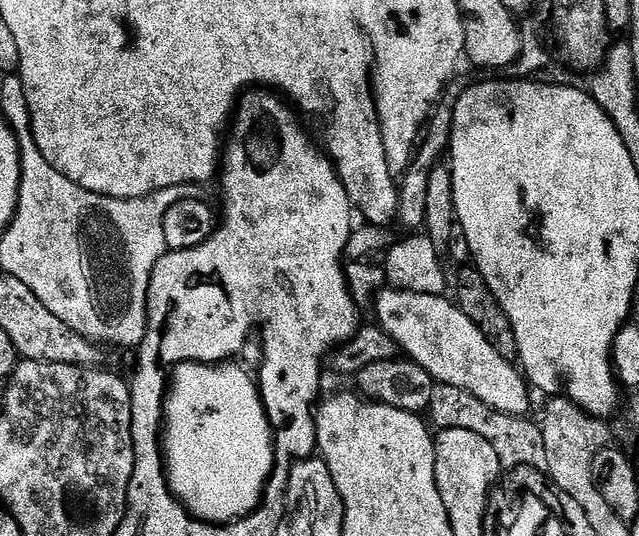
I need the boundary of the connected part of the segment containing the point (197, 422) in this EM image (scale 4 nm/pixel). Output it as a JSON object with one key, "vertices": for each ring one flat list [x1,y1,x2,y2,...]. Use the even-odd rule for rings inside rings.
{"vertices":[[201,366,183,368,175,376,175,392,171,392,171,408,167,408,167,456,171,456,171,480,195,512,203,512,211,520,227,520,227,516,239,516,255,504,255,492,259,492,267,464,271,464,271,448,267,448,267,424,263,424,255,388,247,384,243,372,235,372,235,368,207,372,207,366]]}

